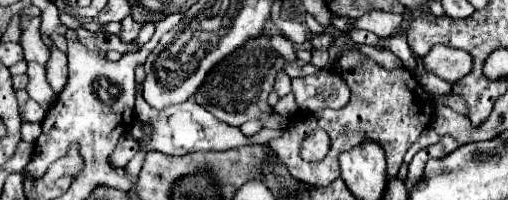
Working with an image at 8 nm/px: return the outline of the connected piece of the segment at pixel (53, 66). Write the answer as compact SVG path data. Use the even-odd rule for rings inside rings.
M50 45L48 49L50 49L50 61L46 66L46 78L54 93L58 95L68 81L67 56L54 45Z

